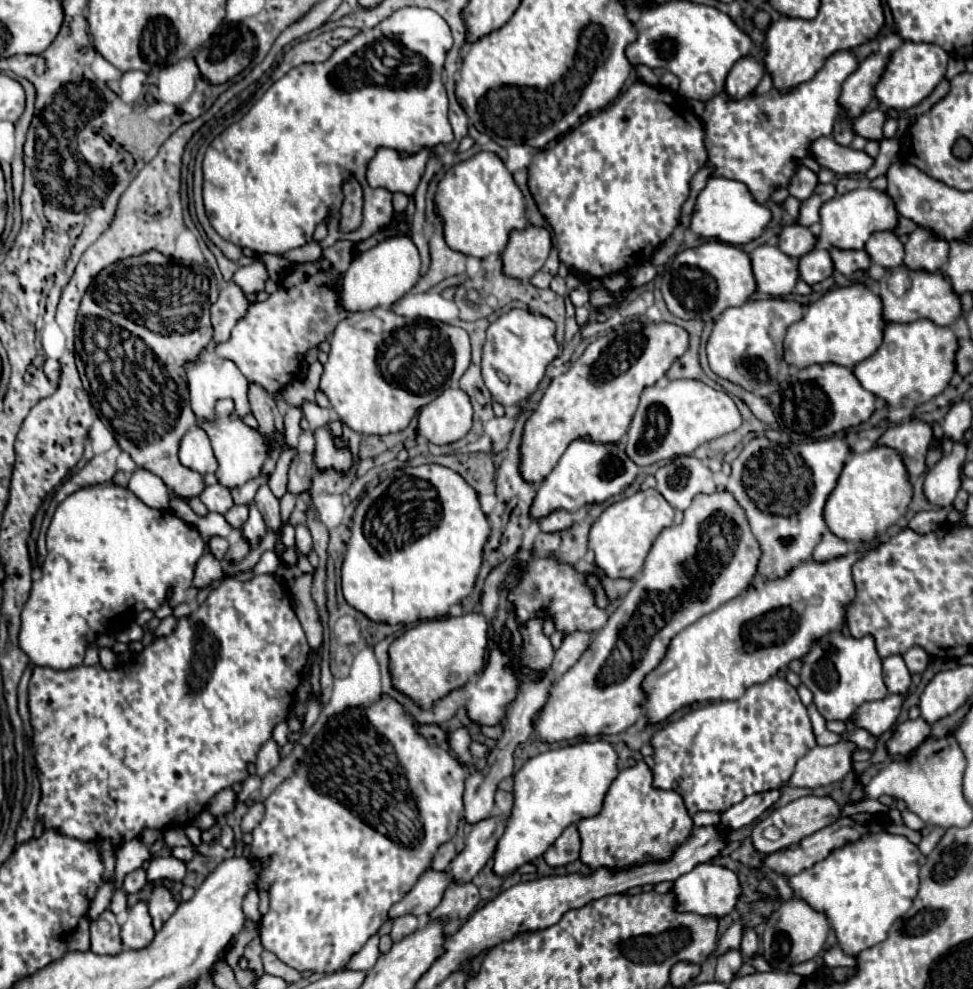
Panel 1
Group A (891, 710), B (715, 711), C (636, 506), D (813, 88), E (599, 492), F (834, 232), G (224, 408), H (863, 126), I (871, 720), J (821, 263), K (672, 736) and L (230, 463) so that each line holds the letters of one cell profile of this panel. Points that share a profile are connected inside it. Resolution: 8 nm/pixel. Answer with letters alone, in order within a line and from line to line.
A I
B K
C
D
E
F
G L
H
J

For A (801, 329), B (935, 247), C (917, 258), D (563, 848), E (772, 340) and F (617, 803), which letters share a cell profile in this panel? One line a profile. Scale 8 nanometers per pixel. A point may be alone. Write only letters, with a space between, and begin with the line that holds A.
A
B C
D
E
F

